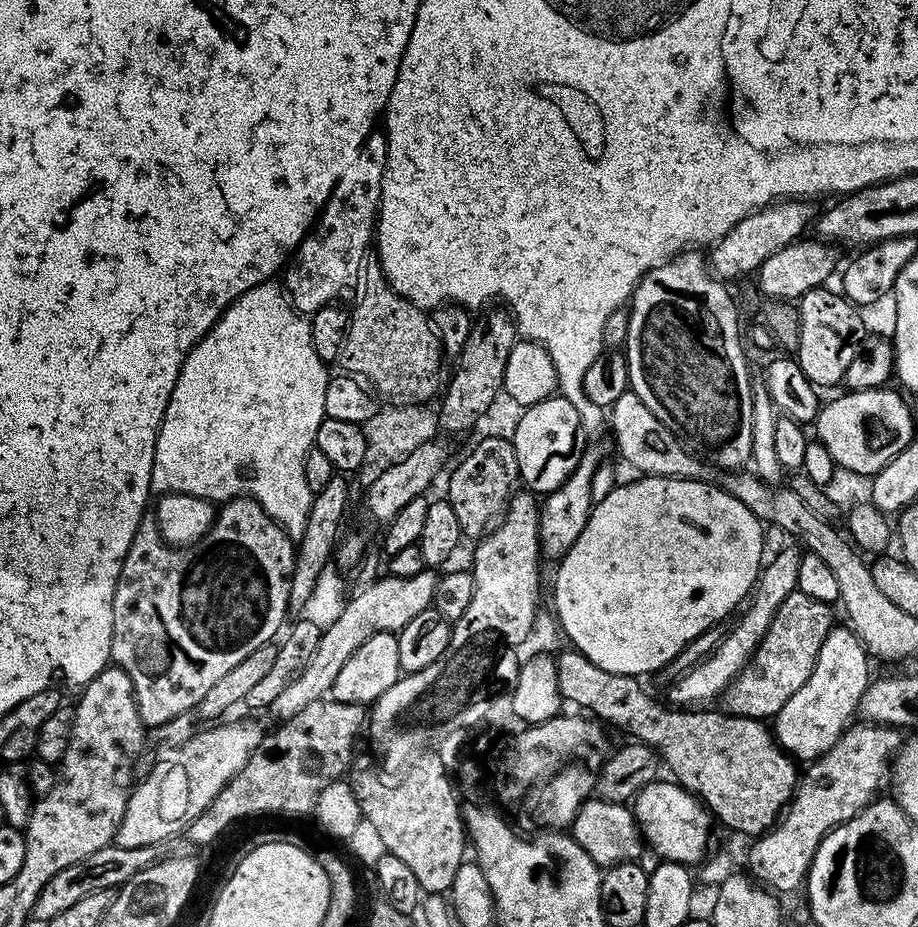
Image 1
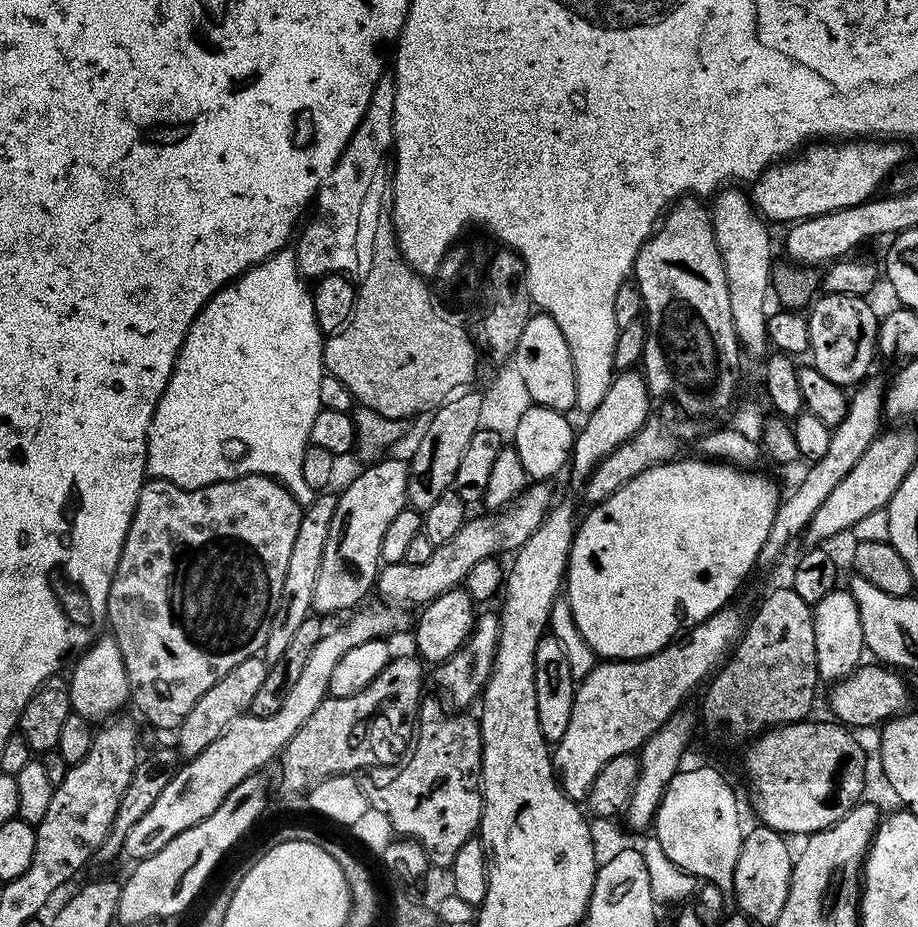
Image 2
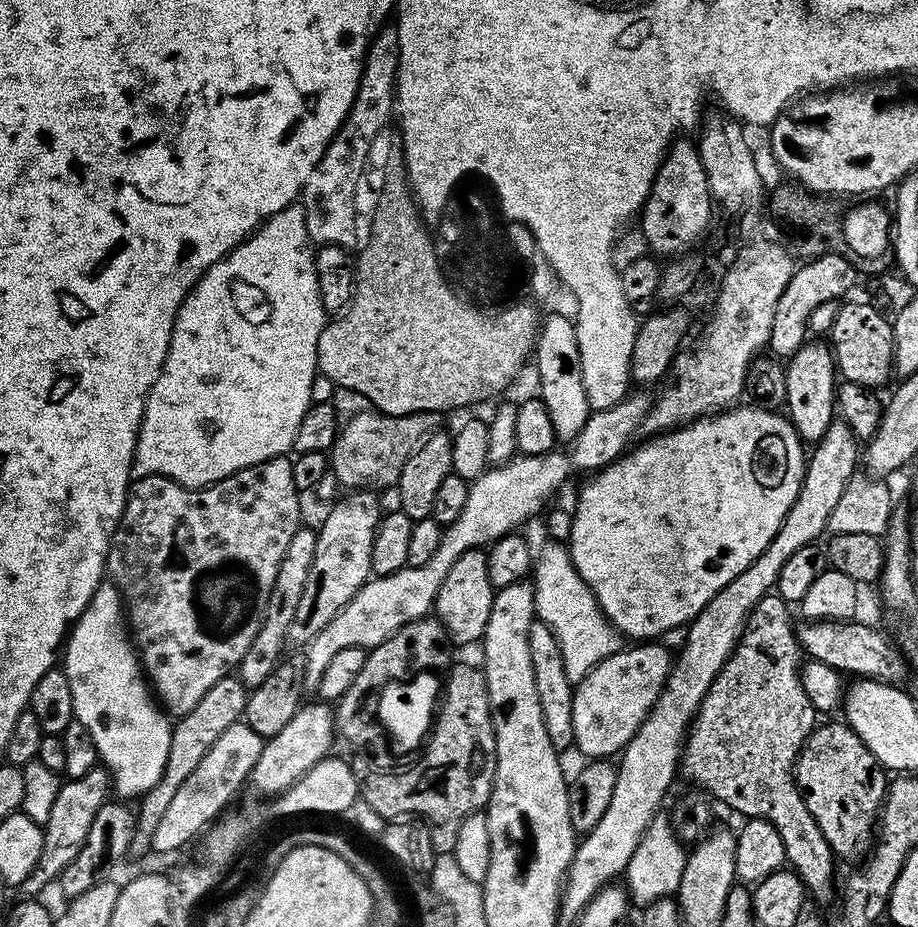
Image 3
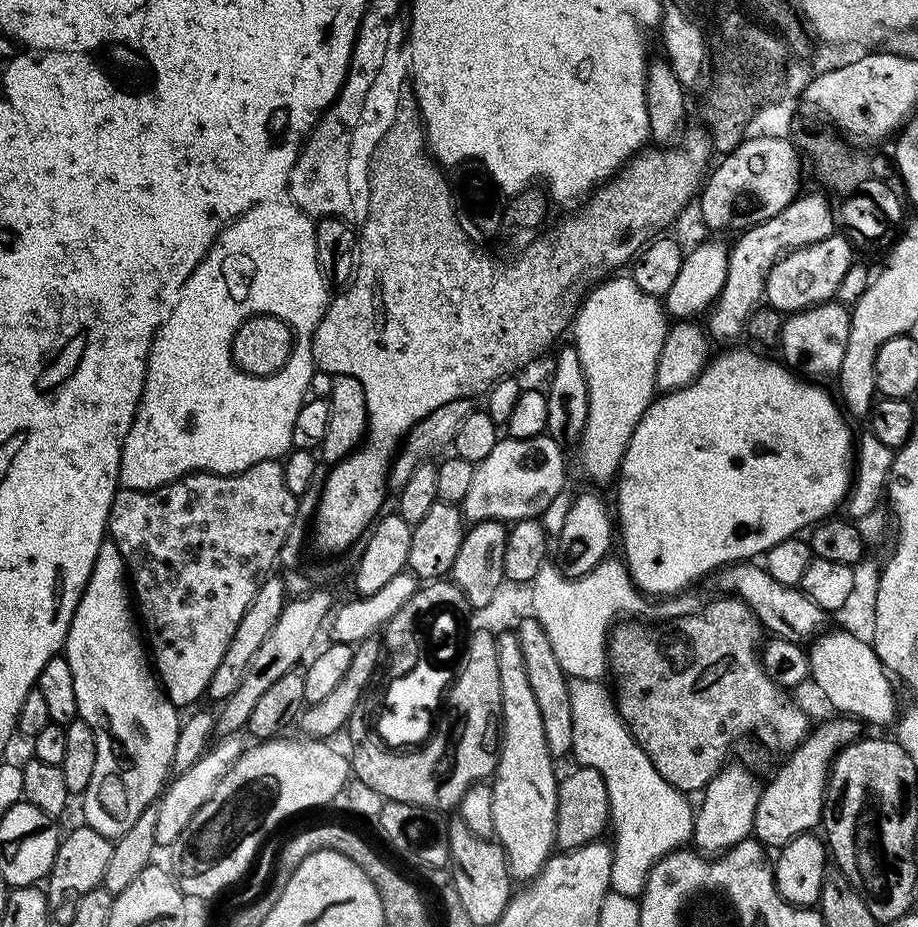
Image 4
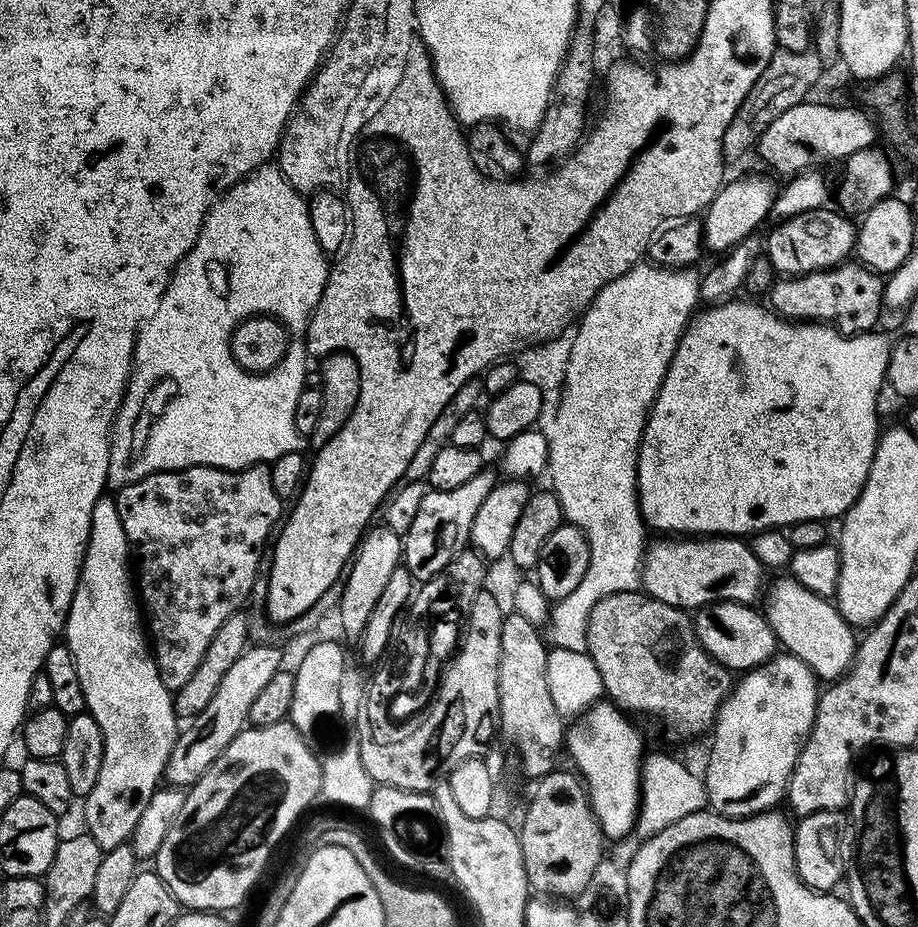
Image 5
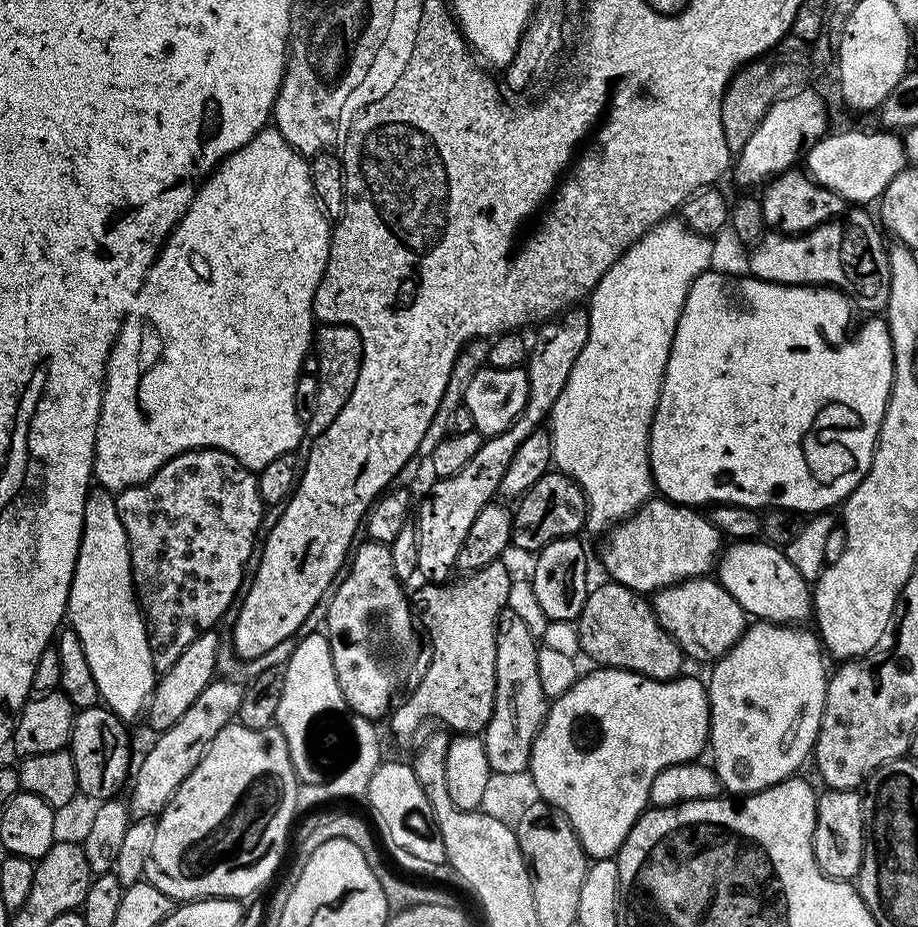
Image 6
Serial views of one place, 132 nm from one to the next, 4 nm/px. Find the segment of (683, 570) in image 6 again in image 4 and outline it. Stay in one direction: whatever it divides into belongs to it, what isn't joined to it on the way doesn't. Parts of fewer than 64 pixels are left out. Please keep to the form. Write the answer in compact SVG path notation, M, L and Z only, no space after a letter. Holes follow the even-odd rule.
M759 563L728 564L725 568L716 569L714 579L717 593L744 600L746 606L750 606L752 613L760 619L761 629L768 631L769 628L773 637L803 645L820 636L826 628L824 623L829 623L829 613L824 612L818 602L811 600L799 587L782 586L782 582L770 578L770 574Z

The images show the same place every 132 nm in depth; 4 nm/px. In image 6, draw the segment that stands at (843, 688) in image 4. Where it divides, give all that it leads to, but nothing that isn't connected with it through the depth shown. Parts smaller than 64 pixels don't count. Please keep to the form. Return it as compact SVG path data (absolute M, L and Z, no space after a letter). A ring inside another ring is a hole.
M760 538L738 540L729 543L729 545L729 548L727 545L723 549L718 561L718 579L725 590L734 598L734 602L738 602L738 606L742 606L749 617L770 624L796 626L804 622L807 616L809 619L813 615L809 581L804 580L802 574L798 574L798 570L794 570L794 566L790 566L790 558L785 549L778 548L775 544L767 543Z

